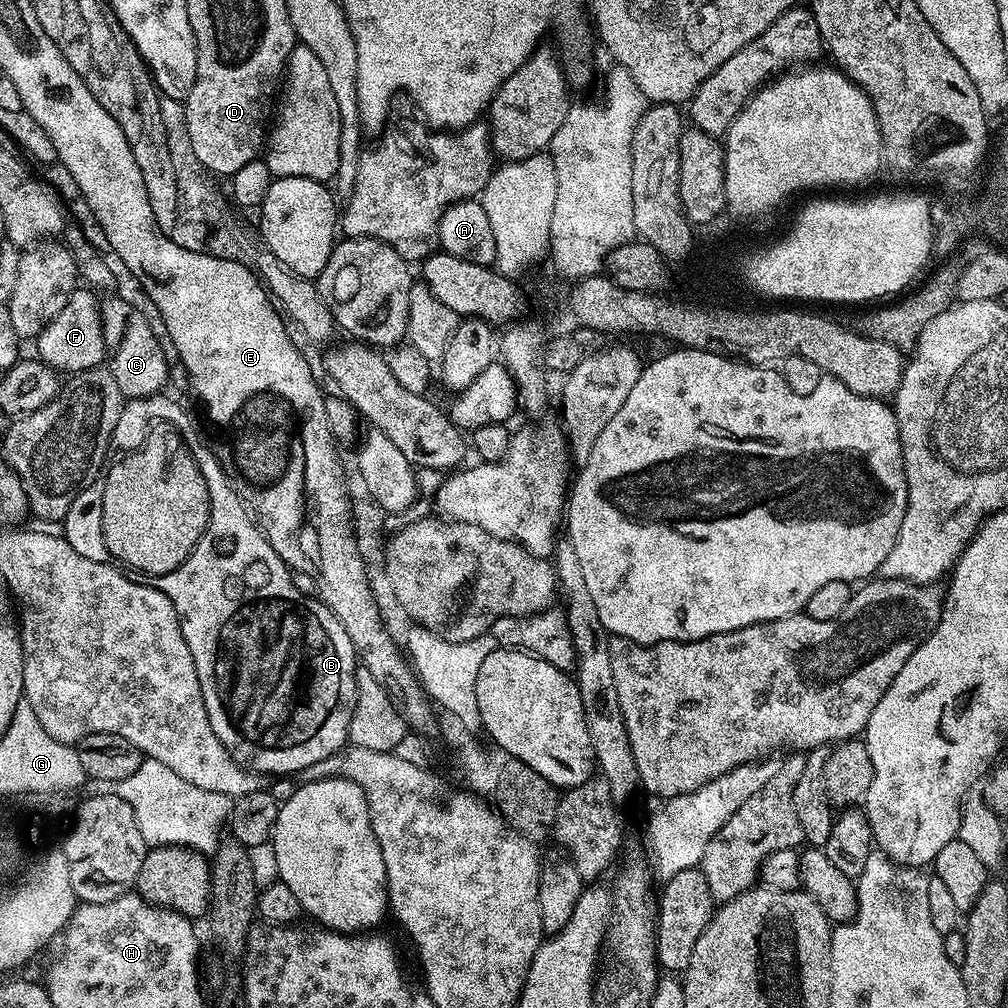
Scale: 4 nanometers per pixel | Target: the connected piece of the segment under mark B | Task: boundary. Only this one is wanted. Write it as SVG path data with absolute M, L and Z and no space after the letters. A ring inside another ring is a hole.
M211 454L196 456L196 465L202 470L206 478L206 486L210 494L210 522L202 534L202 538L194 546L192 553L174 571L165 576L147 577L146 583L151 588L157 588L162 594L174 602L174 610L180 619L182 638L186 638L186 646L190 646L190 654L194 654L194 670L198 670L198 682L204 699L204 709L210 718L210 726L214 726L214 734L222 742L222 746L232 755L236 763L242 768L247 768L261 774L300 774L304 769L314 766L314 762L322 762L322 758L330 758L335 752L341 751L349 743L348 727L352 717L352 707L356 705L356 670L358 657L354 650L354 642L342 630L342 622L330 609L316 596L303 596L297 587L291 582L292 573L284 559L270 546L270 542L260 531L259 524L248 511L248 505L244 503L236 492L231 480L224 473L223 466L218 458Z

